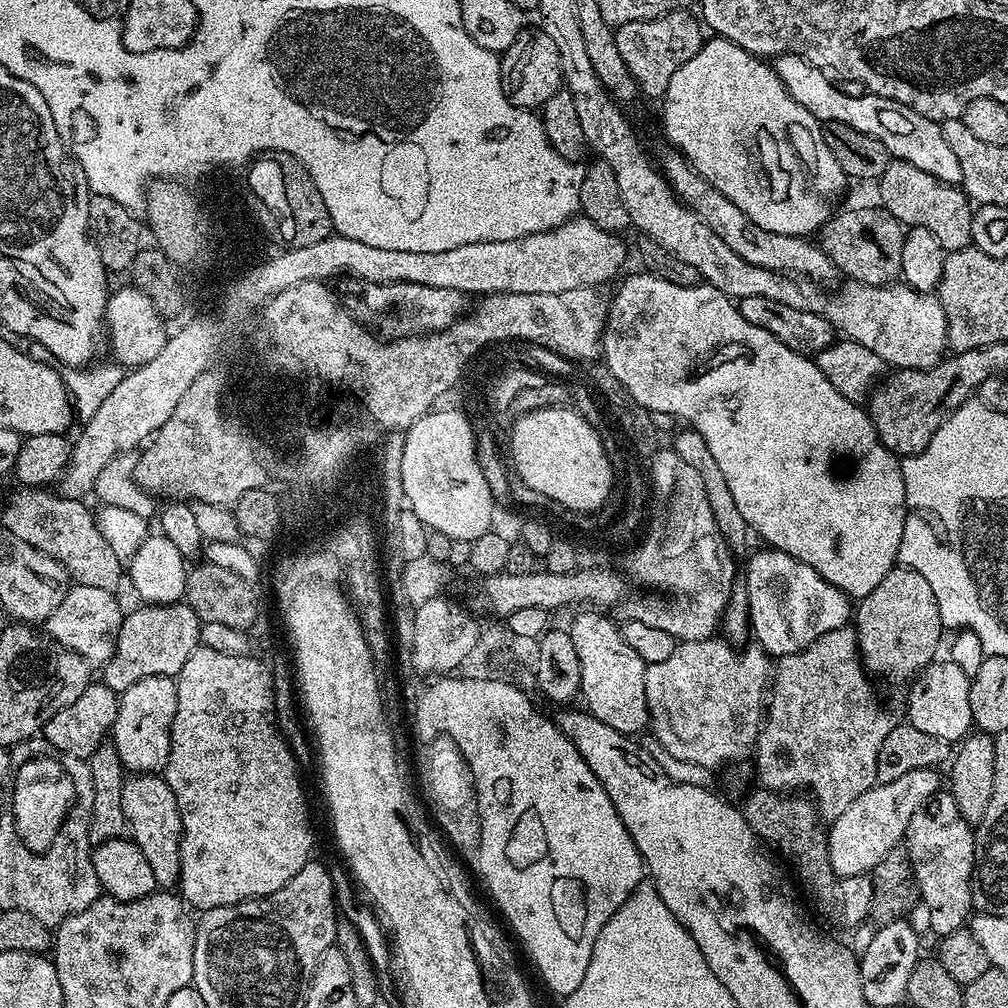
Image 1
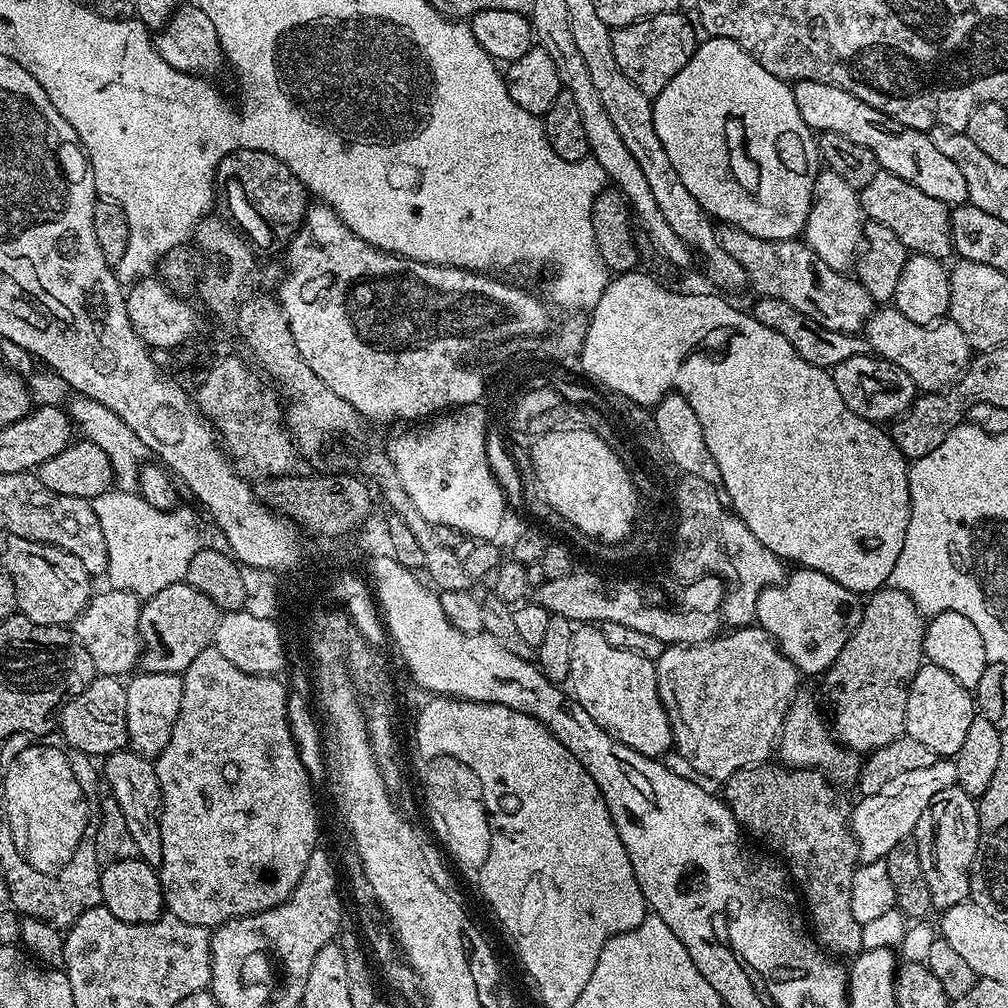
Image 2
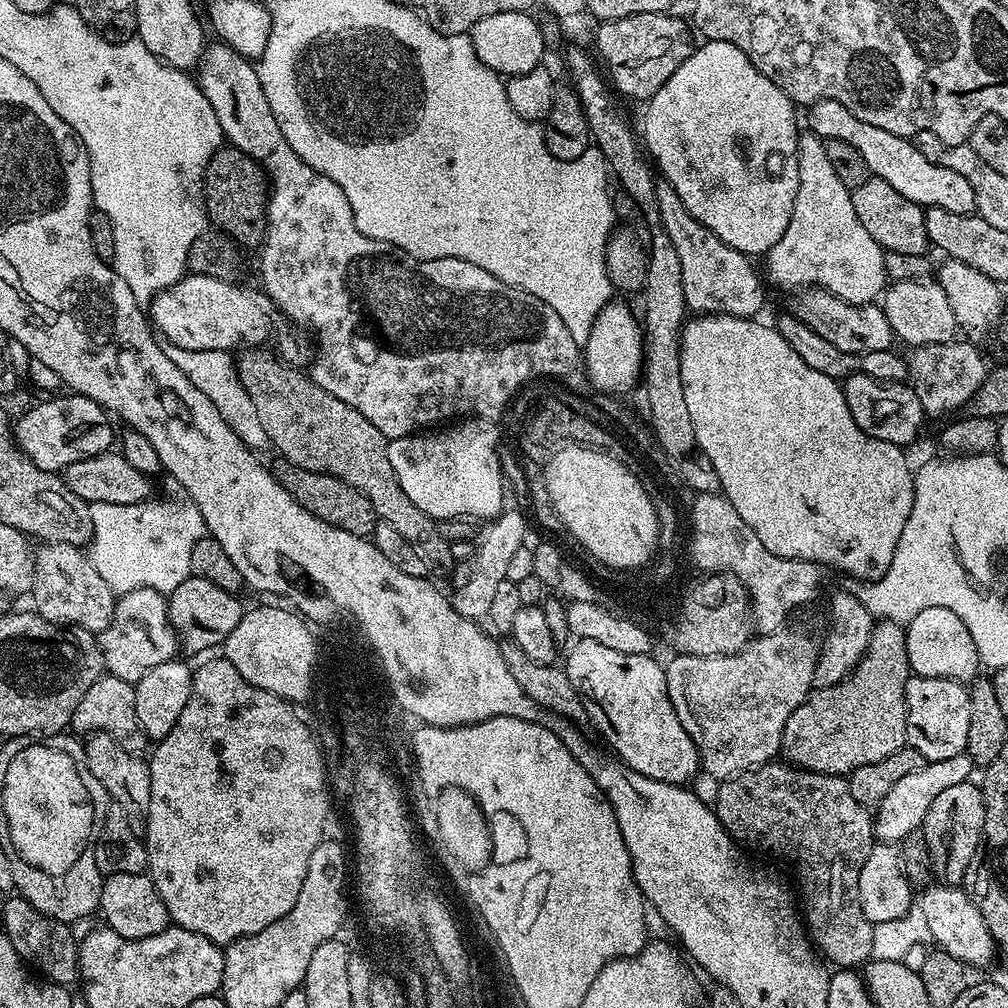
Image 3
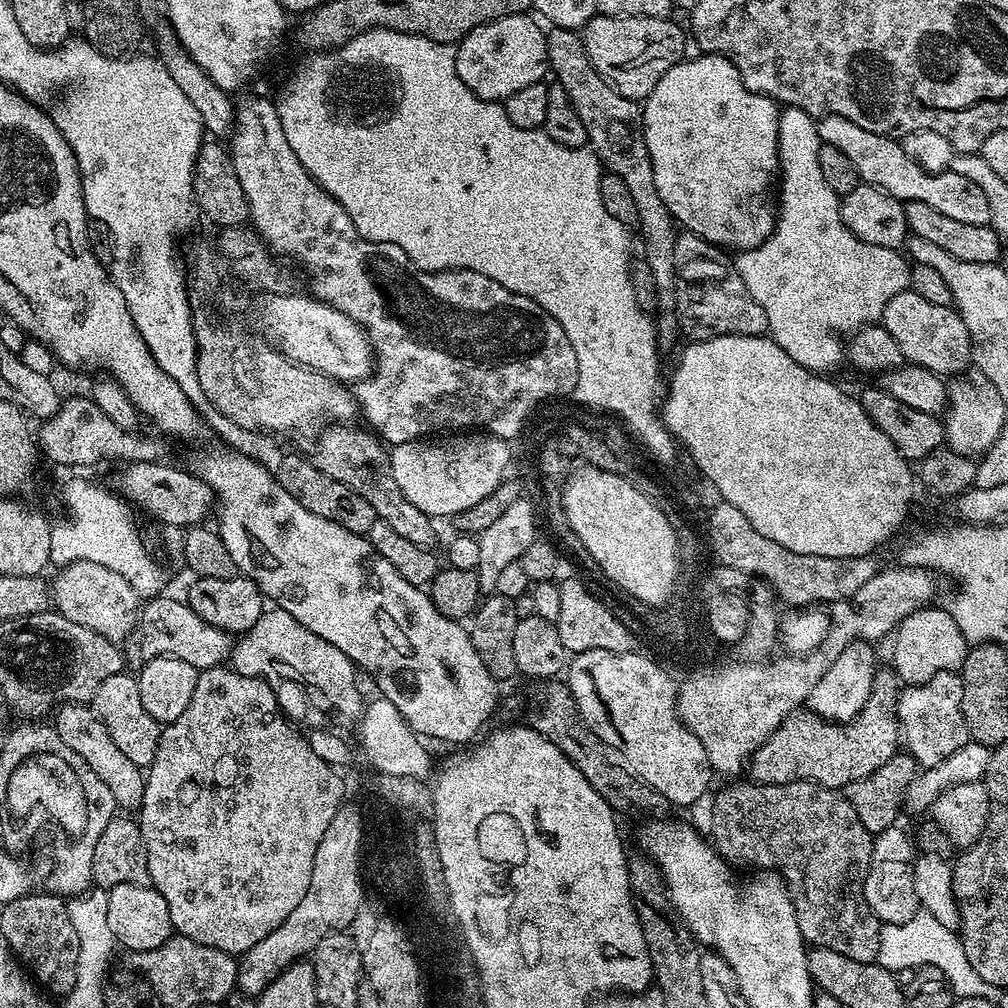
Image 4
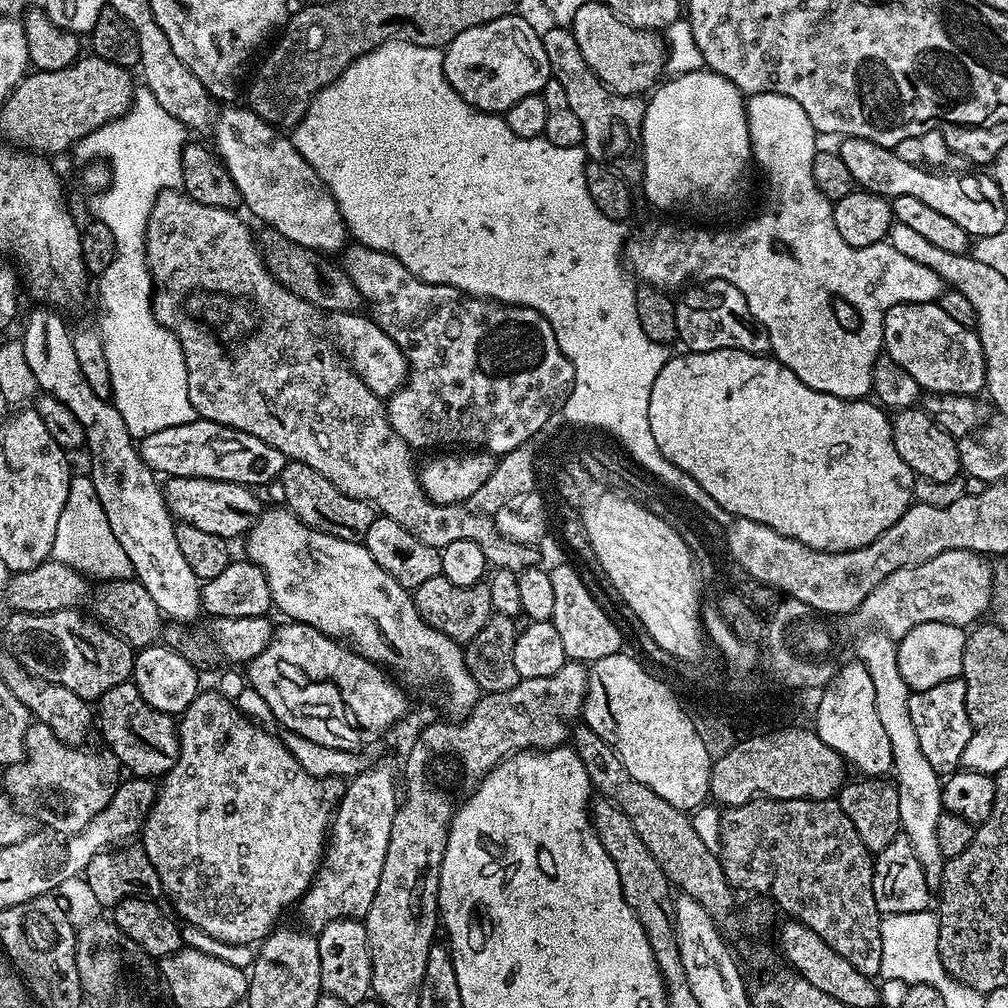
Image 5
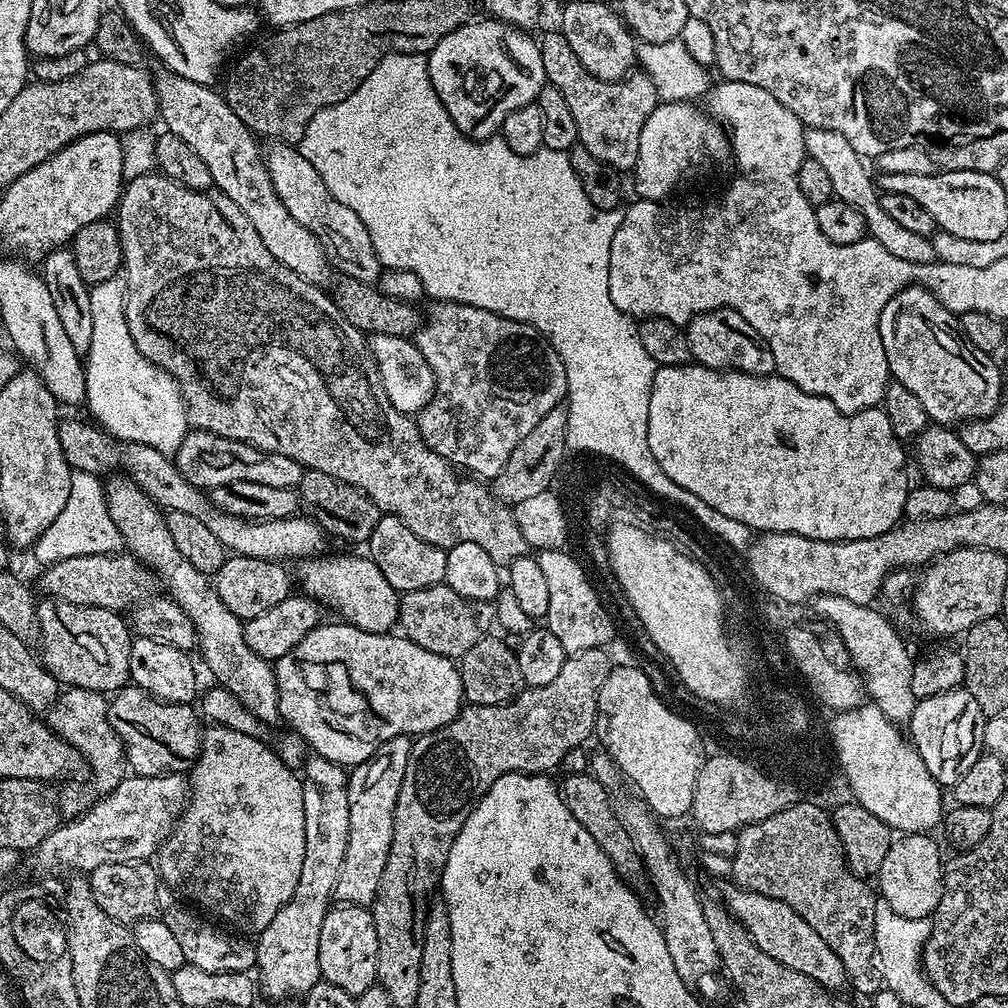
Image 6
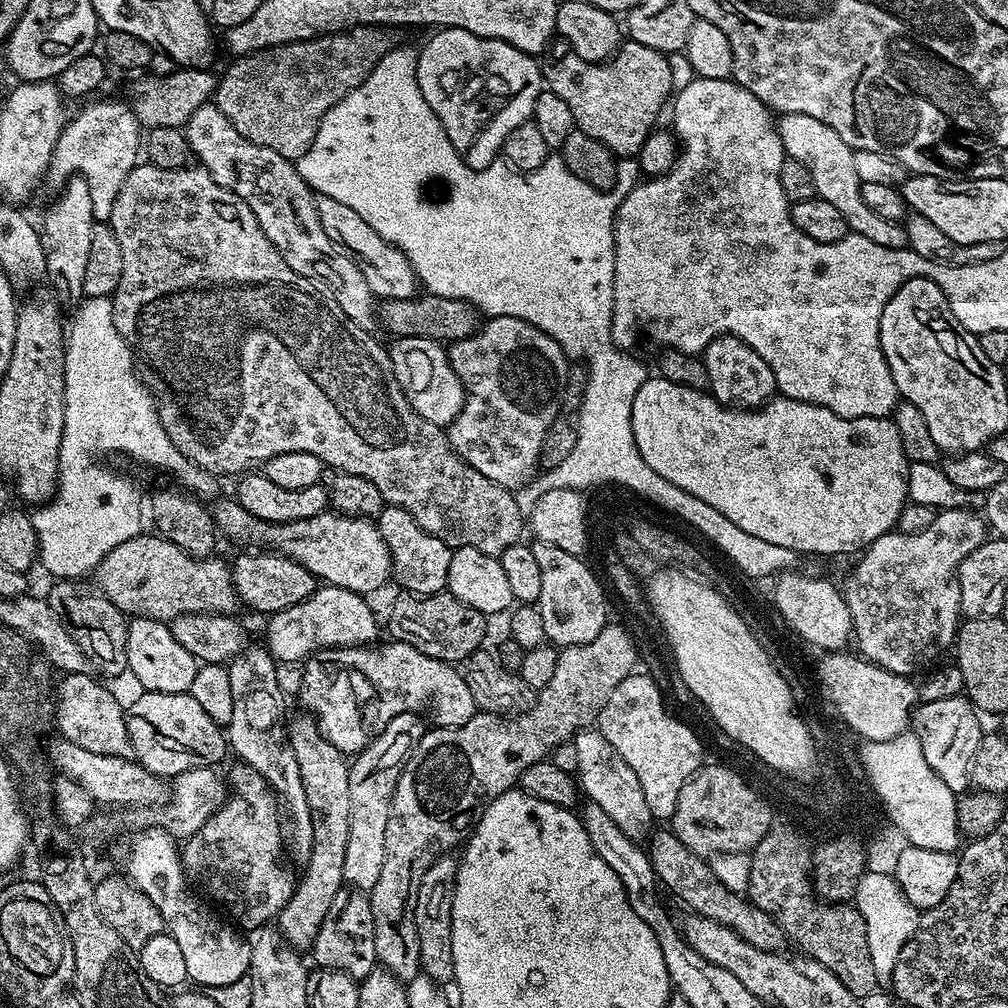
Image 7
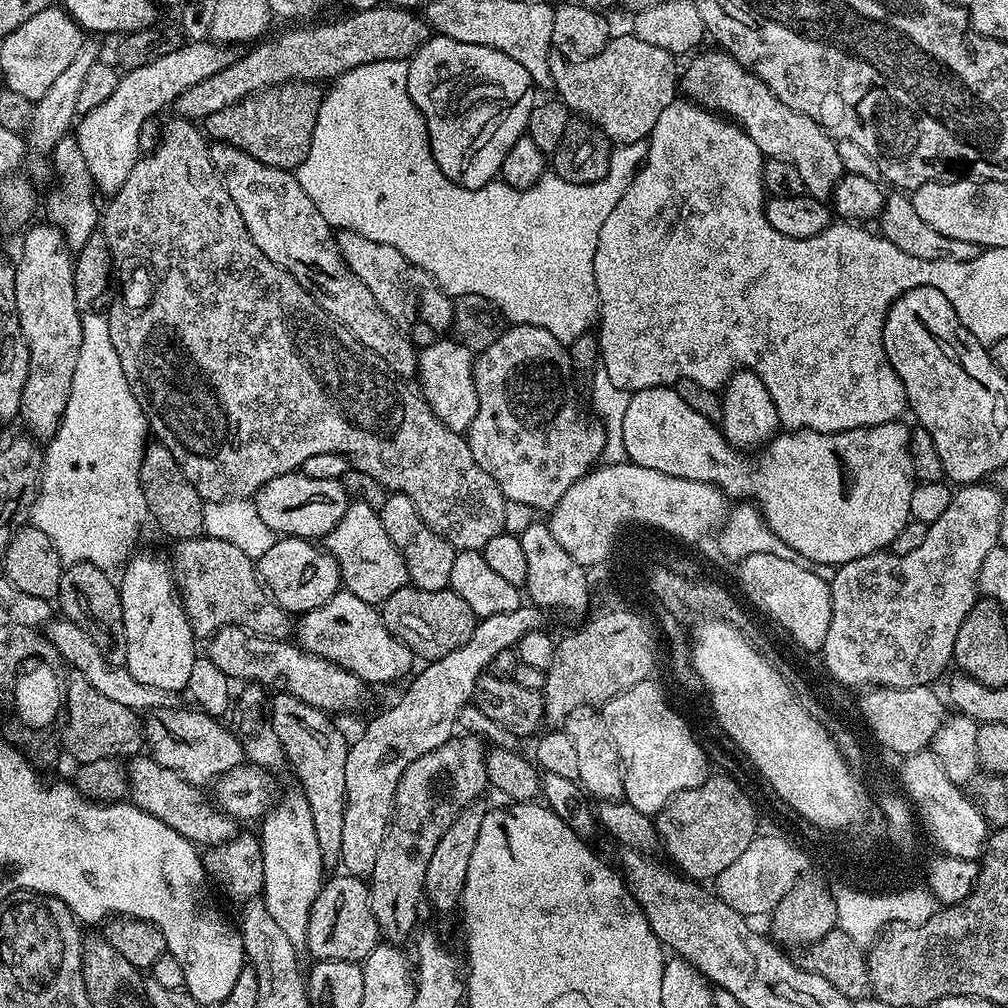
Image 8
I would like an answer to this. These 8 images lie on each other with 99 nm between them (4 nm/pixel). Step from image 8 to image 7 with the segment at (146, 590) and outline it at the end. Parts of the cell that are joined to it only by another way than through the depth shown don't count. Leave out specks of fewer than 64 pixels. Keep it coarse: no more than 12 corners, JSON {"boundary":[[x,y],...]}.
{"boundary":[[138,616],[128,672],[146,692],[188,692],[198,662],[165,621]]}

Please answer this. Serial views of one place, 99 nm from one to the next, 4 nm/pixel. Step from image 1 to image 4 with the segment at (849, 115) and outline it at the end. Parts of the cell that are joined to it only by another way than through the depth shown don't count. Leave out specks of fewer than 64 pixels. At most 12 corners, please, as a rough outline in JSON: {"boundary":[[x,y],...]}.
{"boundary":[[850,118],[816,120],[821,144],[842,150],[861,181],[991,225],[986,194],[962,174],[927,172],[899,139]]}

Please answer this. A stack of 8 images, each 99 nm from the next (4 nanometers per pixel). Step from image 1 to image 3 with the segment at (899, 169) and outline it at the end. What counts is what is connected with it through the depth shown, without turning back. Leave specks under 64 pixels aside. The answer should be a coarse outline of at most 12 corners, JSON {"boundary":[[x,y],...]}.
{"boundary":[[869,175],[854,214],[885,253],[929,251],[921,205]]}

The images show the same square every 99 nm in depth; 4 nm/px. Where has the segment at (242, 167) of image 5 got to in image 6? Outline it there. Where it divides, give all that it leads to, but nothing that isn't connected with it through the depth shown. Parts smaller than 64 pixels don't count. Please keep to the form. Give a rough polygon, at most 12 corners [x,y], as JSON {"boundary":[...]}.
{"boundary":[[299,147],[266,152],[274,190],[344,276],[382,265],[362,218],[342,206]]}

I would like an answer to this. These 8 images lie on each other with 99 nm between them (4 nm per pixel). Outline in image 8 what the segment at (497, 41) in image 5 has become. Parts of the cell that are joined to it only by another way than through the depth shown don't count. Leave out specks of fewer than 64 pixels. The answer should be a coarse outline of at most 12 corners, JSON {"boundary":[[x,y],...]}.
{"boundary":[[439,34],[408,60],[434,162],[499,177],[538,89],[502,50]]}

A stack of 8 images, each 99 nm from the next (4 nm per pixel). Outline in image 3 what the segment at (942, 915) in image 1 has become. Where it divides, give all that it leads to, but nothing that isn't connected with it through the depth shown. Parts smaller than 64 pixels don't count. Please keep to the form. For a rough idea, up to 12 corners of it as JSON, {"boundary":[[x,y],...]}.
{"boundary":[[942,790],[922,831],[932,875],[963,885],[984,838],[984,793]]}

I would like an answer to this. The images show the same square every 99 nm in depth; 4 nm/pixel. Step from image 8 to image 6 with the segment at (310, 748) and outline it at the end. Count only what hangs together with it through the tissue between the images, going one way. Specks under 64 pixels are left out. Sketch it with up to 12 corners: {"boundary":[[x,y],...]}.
{"boundary":[[346,768],[302,769],[306,854],[294,894],[255,941],[268,996],[321,980],[318,934],[336,894],[350,798]]}

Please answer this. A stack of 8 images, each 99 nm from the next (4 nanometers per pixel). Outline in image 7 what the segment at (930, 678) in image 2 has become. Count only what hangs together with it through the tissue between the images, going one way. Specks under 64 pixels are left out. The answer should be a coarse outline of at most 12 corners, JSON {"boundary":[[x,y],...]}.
{"boundary":[[964,694],[923,702],[911,727],[930,770],[970,788],[982,735]]}

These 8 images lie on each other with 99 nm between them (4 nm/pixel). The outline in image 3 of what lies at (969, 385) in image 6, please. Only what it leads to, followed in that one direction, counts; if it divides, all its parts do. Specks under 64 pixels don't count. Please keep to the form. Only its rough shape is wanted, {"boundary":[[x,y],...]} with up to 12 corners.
{"boundary":[[939,282],[889,283],[882,307],[912,348],[957,339]]}

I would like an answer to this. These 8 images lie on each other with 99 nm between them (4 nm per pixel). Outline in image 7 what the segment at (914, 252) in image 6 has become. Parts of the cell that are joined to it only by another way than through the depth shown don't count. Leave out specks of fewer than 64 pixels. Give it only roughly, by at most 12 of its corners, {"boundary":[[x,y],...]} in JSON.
{"boundary":[[784,114],[789,160],[814,178],[816,196],[846,218],[849,233],[907,248],[899,220],[862,198],[856,152],[838,130]]}

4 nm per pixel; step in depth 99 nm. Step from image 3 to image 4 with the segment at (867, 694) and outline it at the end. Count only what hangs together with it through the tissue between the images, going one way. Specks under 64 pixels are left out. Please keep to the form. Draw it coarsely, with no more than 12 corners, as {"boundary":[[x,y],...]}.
{"boundary":[[877,671],[846,724],[795,709],[752,756],[758,784],[844,790],[890,762],[901,691]]}

